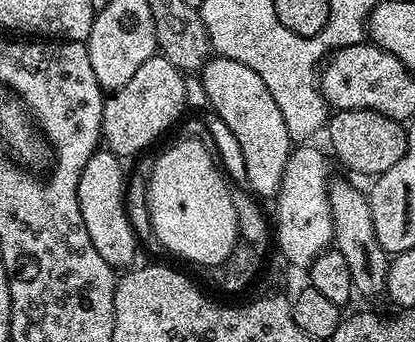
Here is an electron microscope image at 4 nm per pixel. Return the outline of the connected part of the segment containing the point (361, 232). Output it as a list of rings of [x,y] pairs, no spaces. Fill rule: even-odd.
[[[333,178],[329,182],[329,205],[333,219],[333,244],[343,254],[347,270],[351,270],[354,289],[360,295],[361,292],[365,296],[382,295],[385,292],[391,256],[383,250],[383,246],[379,246],[379,238],[375,238],[375,224],[371,218],[368,195],[345,180]]]

